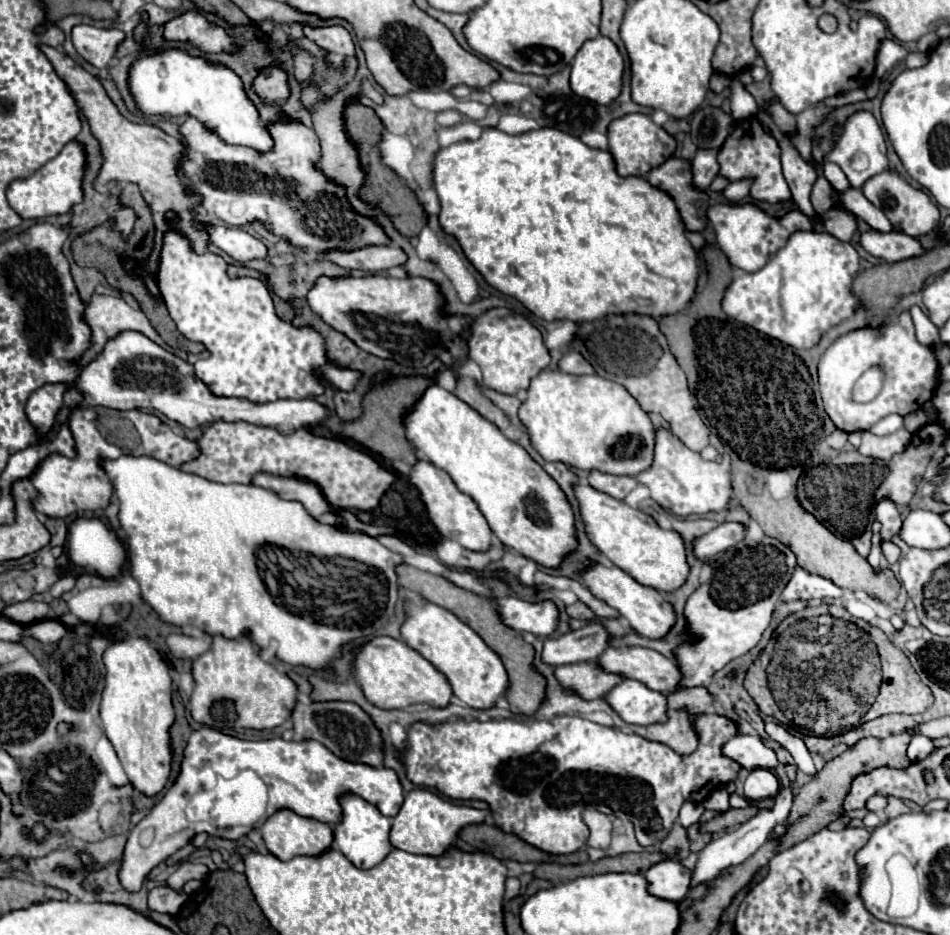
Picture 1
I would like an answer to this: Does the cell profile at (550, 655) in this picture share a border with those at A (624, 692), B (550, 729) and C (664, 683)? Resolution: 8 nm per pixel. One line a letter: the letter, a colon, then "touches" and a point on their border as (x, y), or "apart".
A: apart
B: apart
C: touches (602, 652)

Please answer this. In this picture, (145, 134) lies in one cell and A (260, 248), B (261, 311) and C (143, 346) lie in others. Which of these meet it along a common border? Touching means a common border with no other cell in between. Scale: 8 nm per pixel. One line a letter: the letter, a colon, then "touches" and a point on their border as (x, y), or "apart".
A: touches (207, 233)
B: touches (181, 231)
C: apart

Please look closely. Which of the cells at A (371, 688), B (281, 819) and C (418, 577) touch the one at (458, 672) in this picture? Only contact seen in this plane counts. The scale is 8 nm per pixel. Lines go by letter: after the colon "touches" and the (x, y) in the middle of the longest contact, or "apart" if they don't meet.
A: touches (430, 662)
B: apart
C: touches (479, 637)

